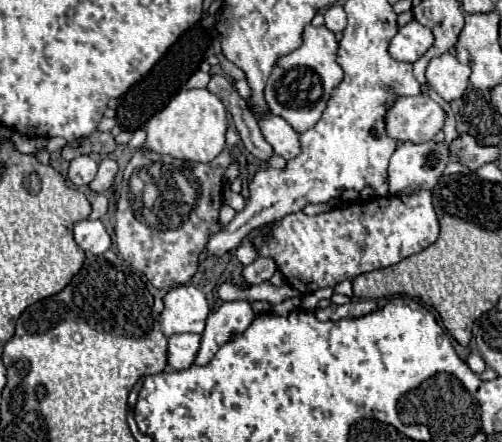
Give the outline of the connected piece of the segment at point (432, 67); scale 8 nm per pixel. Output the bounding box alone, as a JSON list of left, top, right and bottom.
[426,52,470,102]

